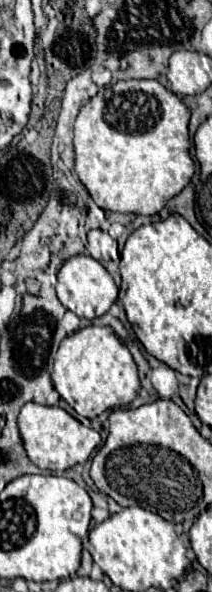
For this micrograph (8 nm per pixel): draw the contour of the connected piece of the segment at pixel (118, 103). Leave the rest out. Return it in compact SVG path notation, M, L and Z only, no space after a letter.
M117 81L89 99L75 121L75 171L91 199L105 211L155 215L189 185L195 163L189 153L189 109L159 81Z

